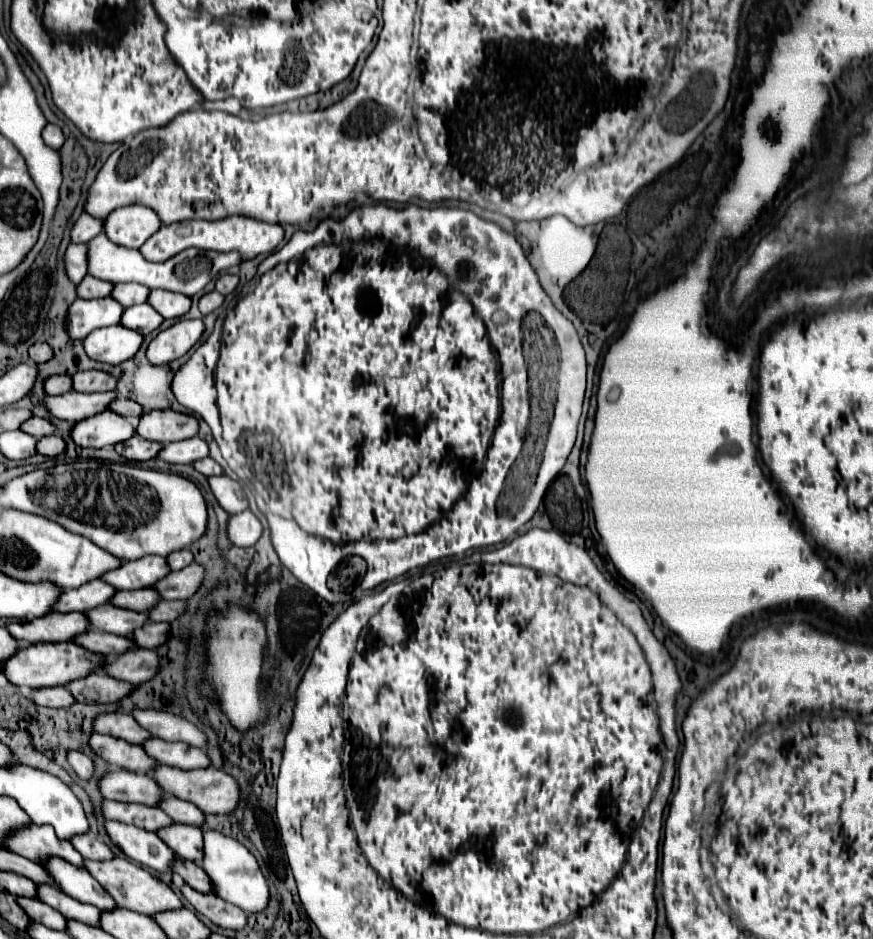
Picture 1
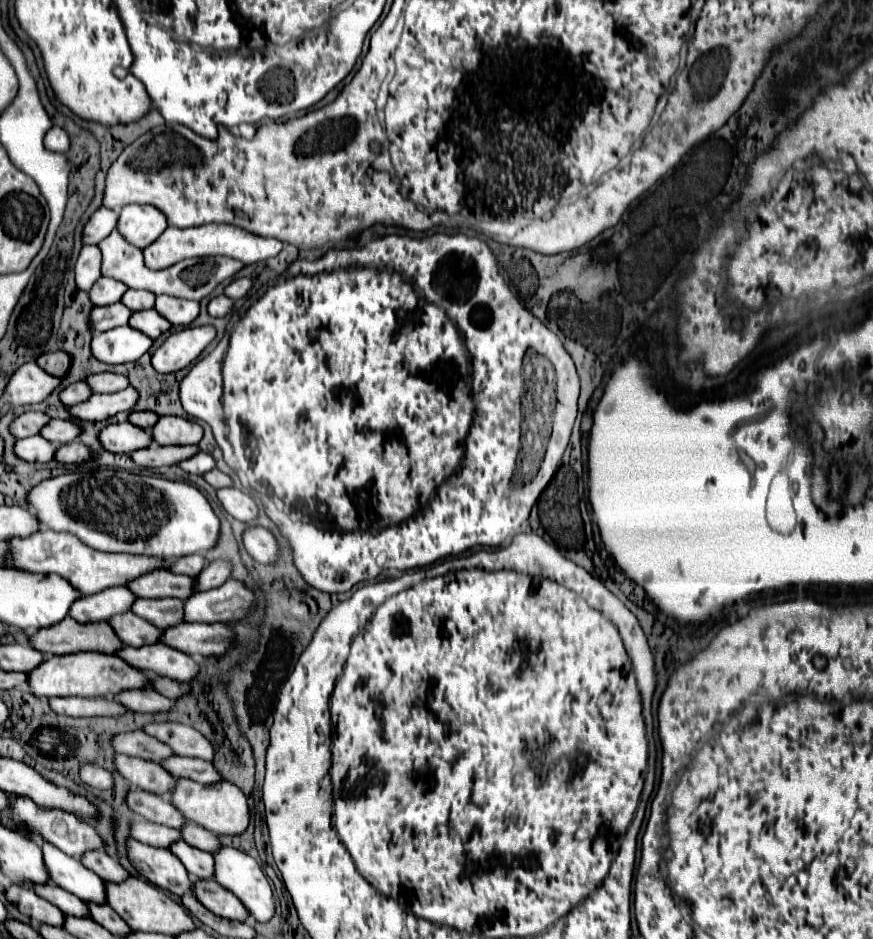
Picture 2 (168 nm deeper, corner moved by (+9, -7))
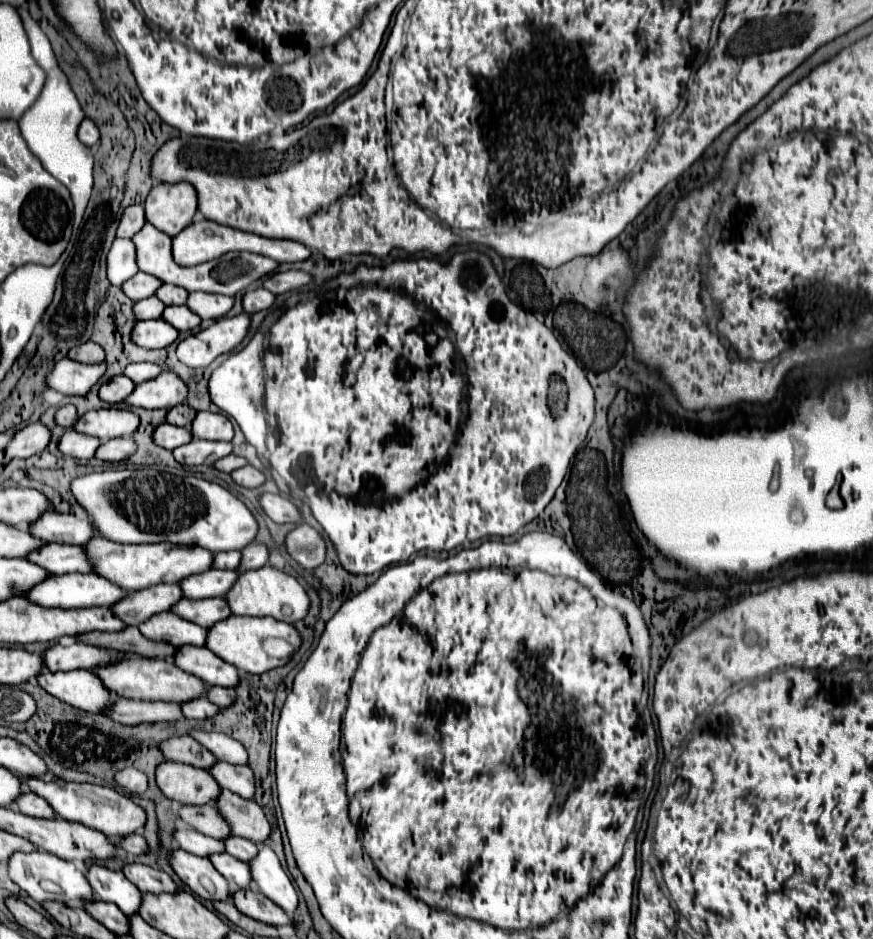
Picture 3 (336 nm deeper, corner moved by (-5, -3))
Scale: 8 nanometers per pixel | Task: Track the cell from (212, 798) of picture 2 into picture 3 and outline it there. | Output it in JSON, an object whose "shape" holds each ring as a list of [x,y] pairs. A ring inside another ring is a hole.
{"shape":[[[222,791],[218,797],[218,809],[232,827],[232,835],[264,843],[270,837],[270,823],[256,801],[246,801],[232,791]]]}

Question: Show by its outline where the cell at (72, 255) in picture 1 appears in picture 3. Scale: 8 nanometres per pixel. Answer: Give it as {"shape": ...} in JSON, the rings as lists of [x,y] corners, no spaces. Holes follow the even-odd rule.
{"shape":[[[116,239],[108,253],[108,279],[114,285],[126,283],[126,279],[138,273],[136,251],[132,239]]]}

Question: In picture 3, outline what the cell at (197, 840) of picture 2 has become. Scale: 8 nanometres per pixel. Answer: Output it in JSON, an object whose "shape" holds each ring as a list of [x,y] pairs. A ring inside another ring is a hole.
{"shape":[[[228,837],[224,841],[224,845],[226,845],[226,851],[232,857],[236,857],[240,861],[246,861],[246,863],[250,859],[254,859],[254,855],[258,855],[258,845],[248,841],[248,839],[242,839],[242,837]]]}

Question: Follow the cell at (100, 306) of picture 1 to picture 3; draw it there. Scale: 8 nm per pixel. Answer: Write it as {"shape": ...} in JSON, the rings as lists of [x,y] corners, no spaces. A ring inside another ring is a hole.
{"shape":[[[148,297],[148,299],[142,299],[142,301],[138,301],[134,305],[134,315],[140,321],[142,319],[158,319],[158,317],[162,317],[162,311],[164,309],[166,309],[166,305],[160,299]]]}

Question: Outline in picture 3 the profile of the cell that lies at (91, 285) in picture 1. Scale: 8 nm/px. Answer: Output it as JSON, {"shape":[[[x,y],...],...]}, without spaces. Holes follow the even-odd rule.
{"shape":[[[136,273],[132,279],[128,279],[122,289],[124,293],[134,299],[134,301],[142,301],[146,297],[152,297],[154,291],[158,291],[158,287],[164,285],[160,279],[156,279],[154,275],[148,275],[148,273]]]}

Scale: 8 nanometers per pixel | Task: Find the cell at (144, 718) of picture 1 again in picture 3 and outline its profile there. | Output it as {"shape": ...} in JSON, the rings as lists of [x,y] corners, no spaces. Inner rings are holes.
{"shape":[[[192,731],[190,733],[196,741],[200,741],[210,753],[216,755],[218,761],[234,763],[234,765],[246,765],[248,763],[248,751],[238,743],[236,739],[224,735],[224,733],[206,733],[206,731]]]}

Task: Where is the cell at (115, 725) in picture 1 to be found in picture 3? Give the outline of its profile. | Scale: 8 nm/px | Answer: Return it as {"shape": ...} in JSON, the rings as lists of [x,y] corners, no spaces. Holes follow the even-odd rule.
{"shape":[[[188,735],[174,737],[162,743],[162,753],[168,761],[192,765],[198,769],[210,769],[214,763],[218,763],[218,759],[214,759],[214,755],[206,751],[206,747],[202,747],[198,741],[194,741]]]}

